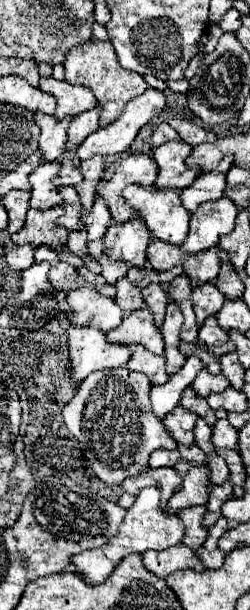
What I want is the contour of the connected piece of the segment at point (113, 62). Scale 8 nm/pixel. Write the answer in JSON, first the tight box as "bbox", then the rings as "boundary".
{"bbox":[65,40,147,126],"boundary":[[[89,40],[87,44],[75,46],[67,52],[65,80],[71,84],[83,84],[95,92],[97,102],[103,106],[99,126],[109,126],[111,122],[115,122],[123,114],[127,102],[131,102],[133,98],[137,98],[139,94],[143,94],[147,90],[145,78],[131,70],[121,68],[113,46],[109,42],[99,42],[99,40]]]}

